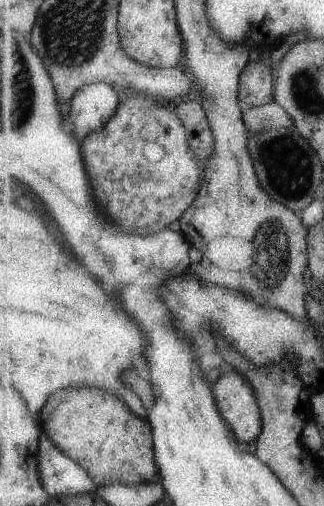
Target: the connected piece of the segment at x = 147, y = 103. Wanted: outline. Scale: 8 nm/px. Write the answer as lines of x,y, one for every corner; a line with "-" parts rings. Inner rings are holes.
128,91
126,99
118,105
114,118
102,126
102,130
92,132
82,143
82,154
85,158
86,170
89,171
90,182
96,188
96,196
102,206
106,206
106,214
114,218
114,222
132,232
160,232
170,226
174,220
190,208
197,199
202,183
202,170
198,155
190,146
186,136
186,127
182,119
170,107
157,105
150,94

